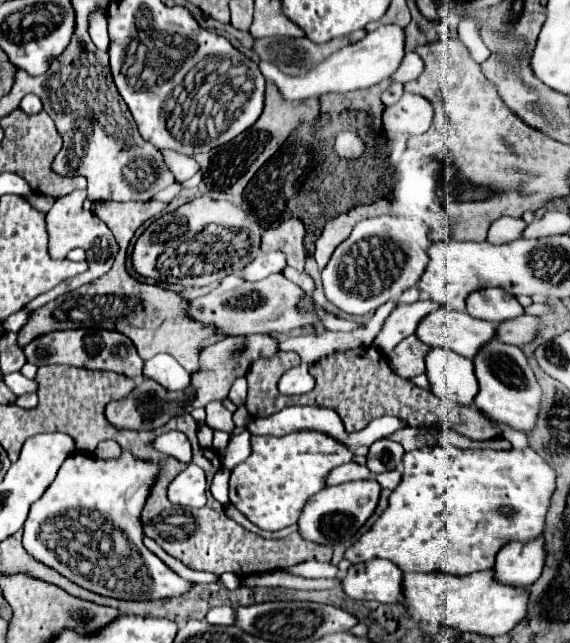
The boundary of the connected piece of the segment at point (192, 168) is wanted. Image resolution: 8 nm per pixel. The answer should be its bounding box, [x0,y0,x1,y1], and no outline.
[161,150,199,182]

